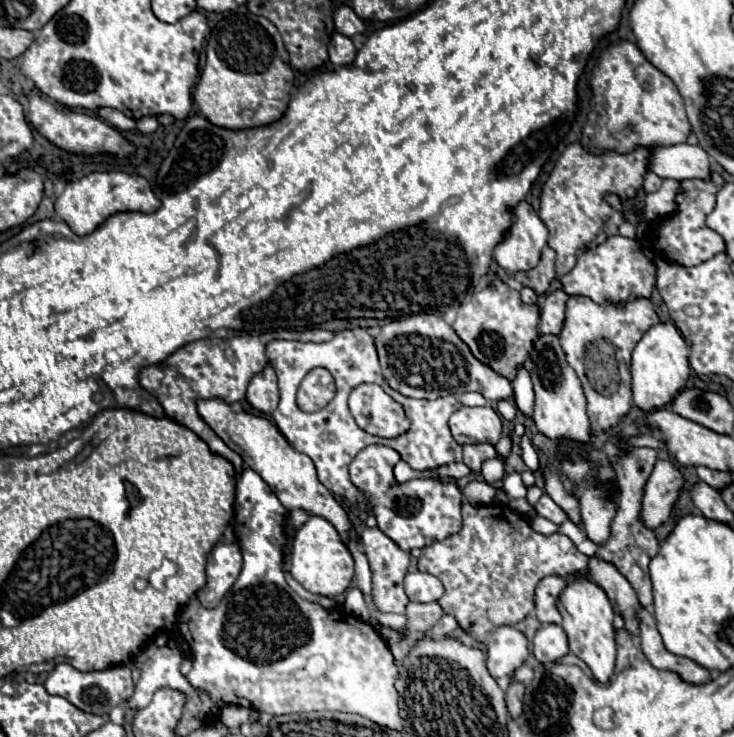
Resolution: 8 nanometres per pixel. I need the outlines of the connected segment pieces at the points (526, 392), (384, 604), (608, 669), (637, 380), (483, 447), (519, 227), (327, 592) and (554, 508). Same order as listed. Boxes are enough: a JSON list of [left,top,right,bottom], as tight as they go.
[[512,366,534,416],[360,528,410,614],[558,576,616,682],[632,322,690,412],[462,444,500,474],[494,200,548,274],[290,516,354,598],[534,494,568,524]]

